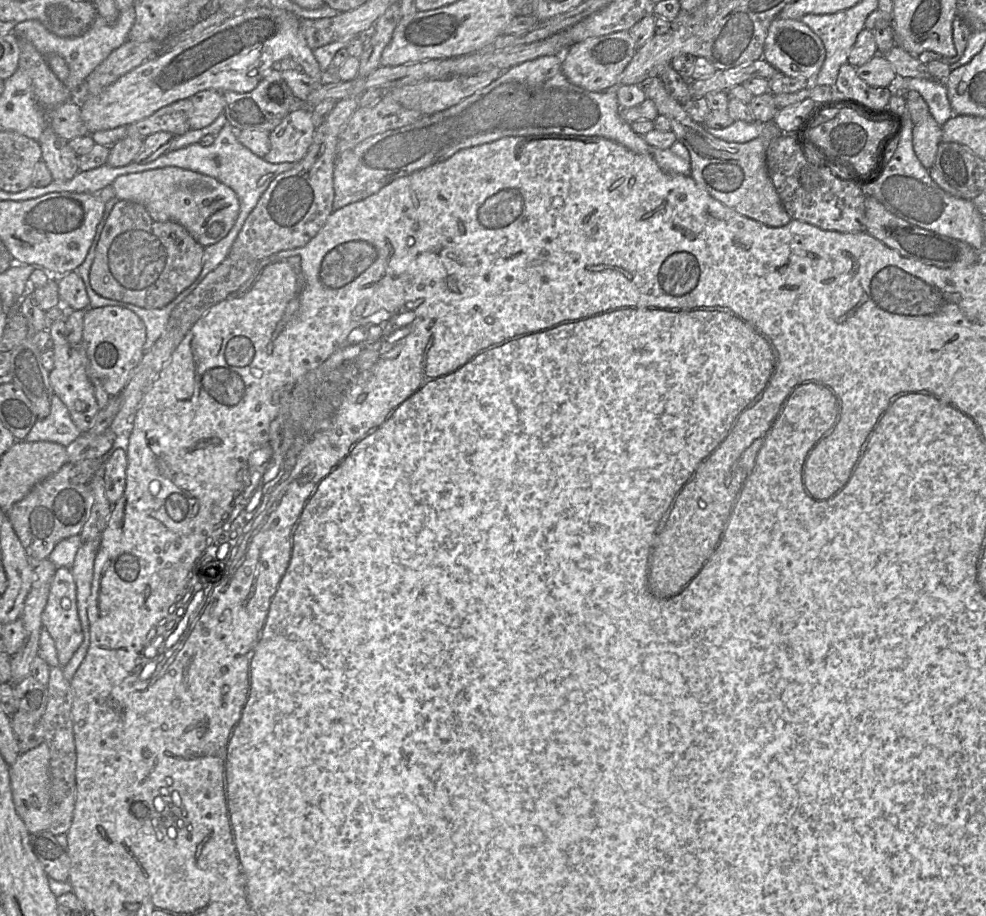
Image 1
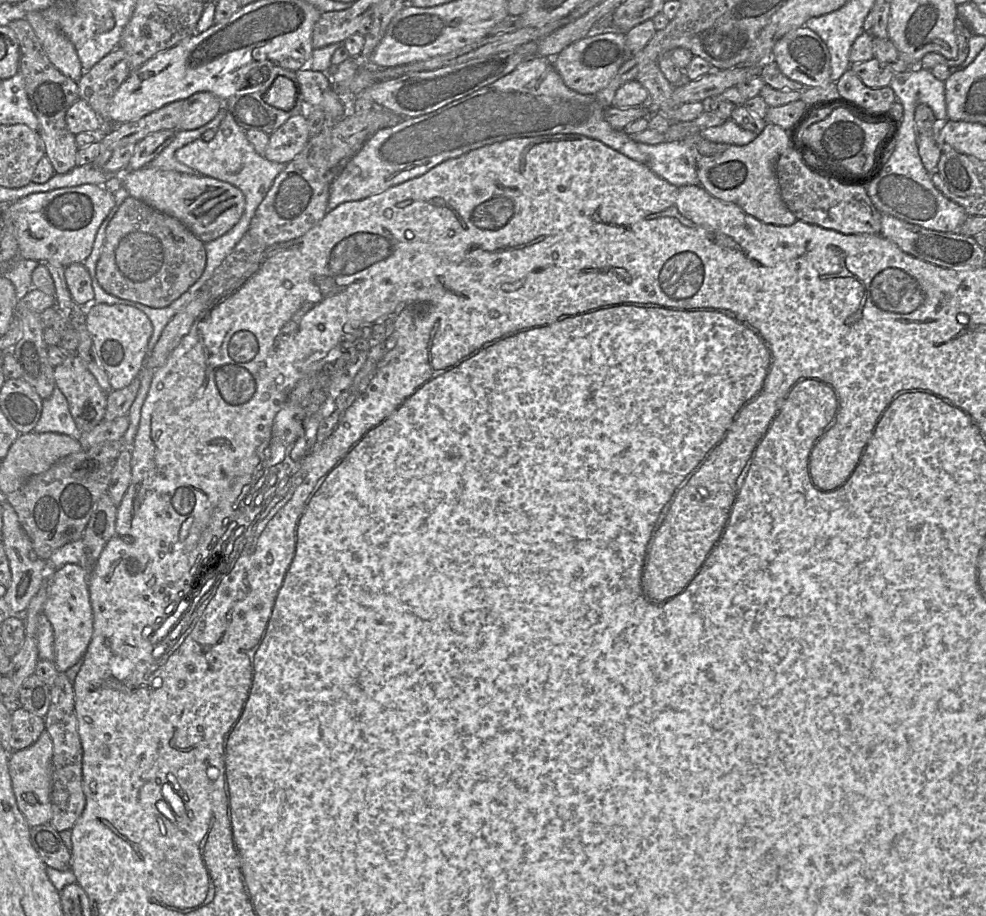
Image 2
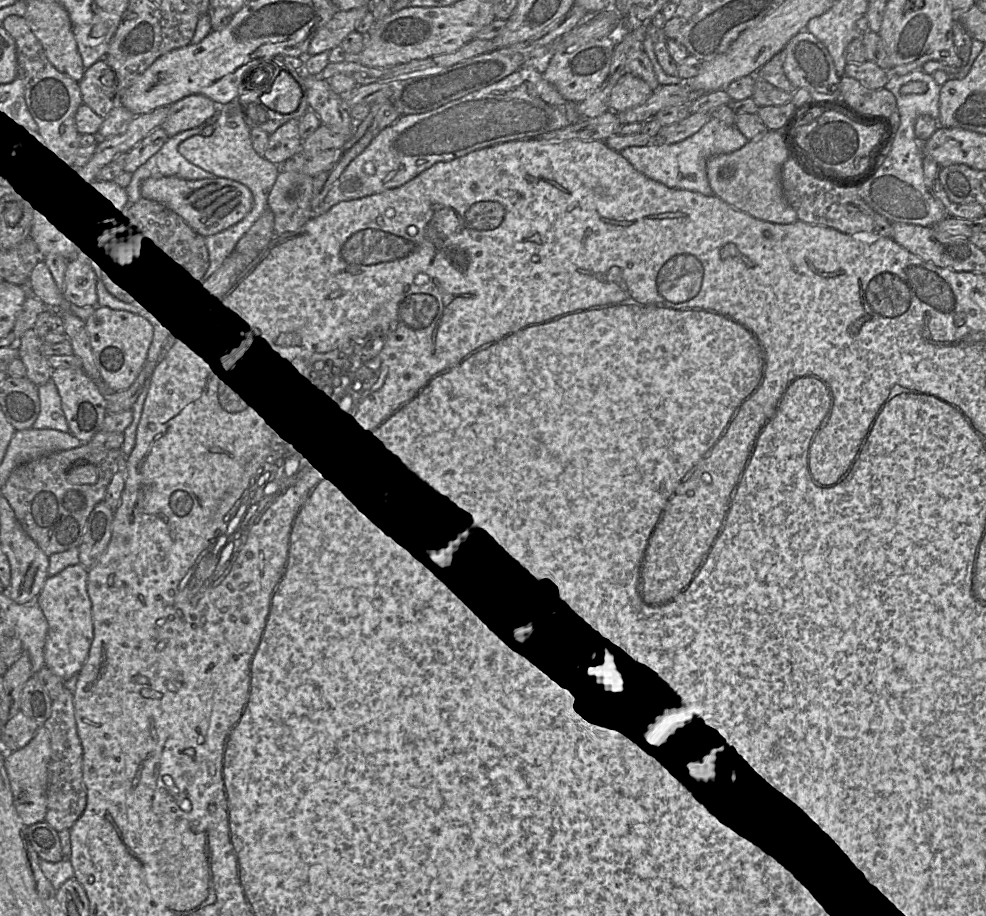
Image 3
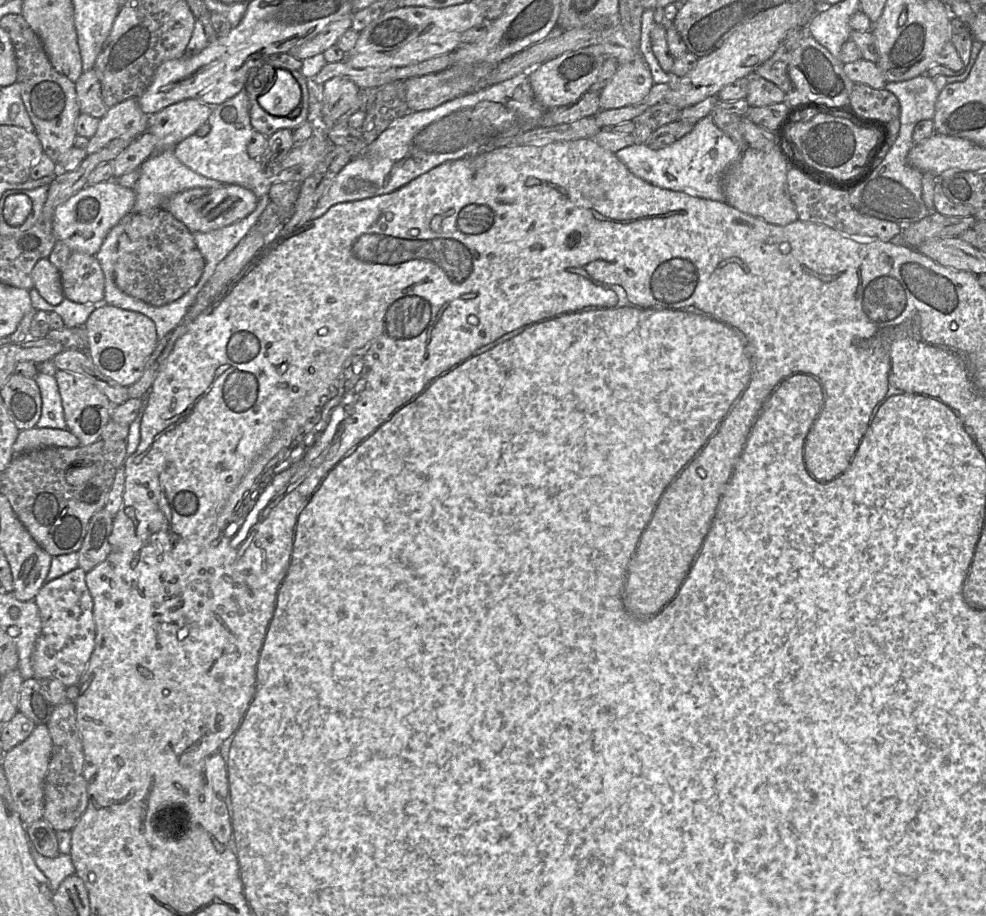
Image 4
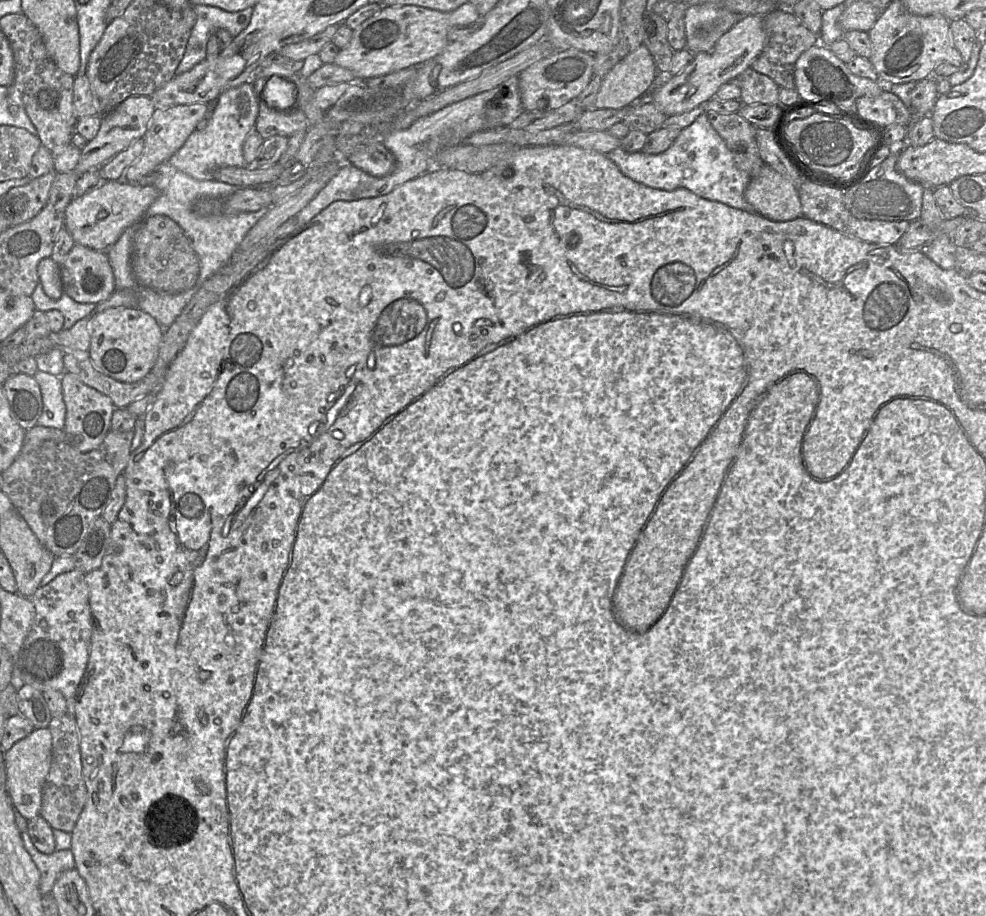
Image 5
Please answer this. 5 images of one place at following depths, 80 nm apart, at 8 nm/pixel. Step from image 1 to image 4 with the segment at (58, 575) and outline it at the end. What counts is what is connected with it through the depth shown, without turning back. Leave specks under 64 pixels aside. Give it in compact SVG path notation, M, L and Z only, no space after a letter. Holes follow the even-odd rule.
M78 567L42 586L34 601L38 606L42 629L31 658L34 678L56 679L66 688L78 685L95 646L96 628L93 618L93 600L86 584L86 573Z

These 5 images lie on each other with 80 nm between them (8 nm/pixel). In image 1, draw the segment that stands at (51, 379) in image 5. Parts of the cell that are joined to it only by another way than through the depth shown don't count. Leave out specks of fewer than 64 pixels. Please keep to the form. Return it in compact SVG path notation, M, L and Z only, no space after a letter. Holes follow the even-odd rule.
M55 394L51 400L49 415L38 419L24 440L29 442L51 441L68 446L81 434L67 406Z

